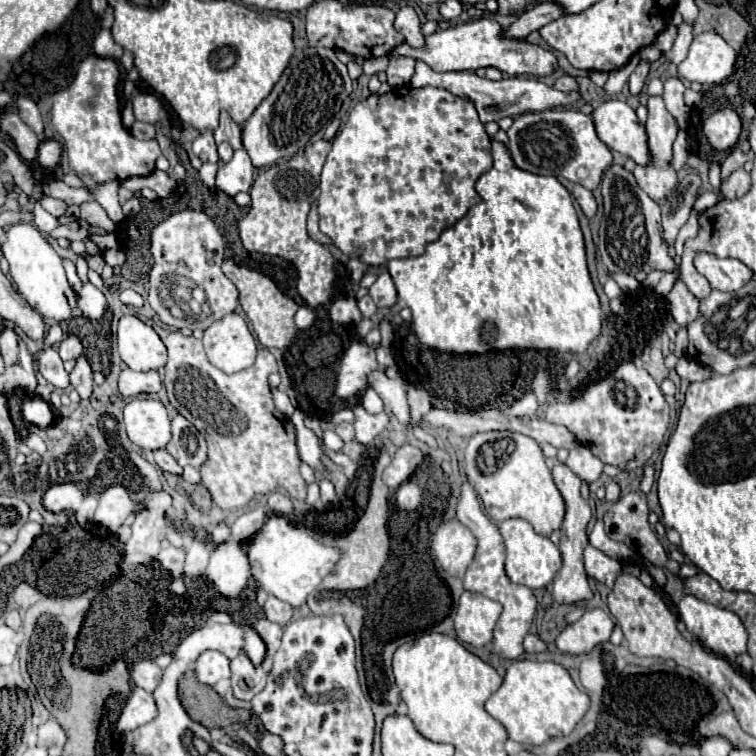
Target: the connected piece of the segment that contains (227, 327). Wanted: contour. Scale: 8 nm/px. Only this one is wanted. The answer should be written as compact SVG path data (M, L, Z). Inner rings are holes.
M231 312L203 332L207 358L219 370L233 374L255 362L257 344L243 316Z

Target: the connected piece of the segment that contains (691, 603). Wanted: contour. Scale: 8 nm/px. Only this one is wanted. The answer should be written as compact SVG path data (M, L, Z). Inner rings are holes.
M685 596L677 604L677 610L679 610L679 616L685 622L687 630L691 634L695 634L707 650L711 650L711 652L715 652L727 660L735 660L747 652L747 632L745 632L741 618L735 612L719 608L719 606L709 604L709 602L703 602L695 596Z

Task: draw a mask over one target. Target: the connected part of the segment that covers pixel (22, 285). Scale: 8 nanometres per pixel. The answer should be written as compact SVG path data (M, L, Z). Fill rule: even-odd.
M19 222L13 224L5 230L5 242L3 242L3 256L7 258L9 266L11 266L11 278L17 284L19 294L35 308L39 310L45 318L51 320L67 320L75 308L75 300L77 294L71 288L71 284L67 282L63 264L59 254L53 250L53 246L49 244L47 236L41 234L35 226L27 224L27 222Z

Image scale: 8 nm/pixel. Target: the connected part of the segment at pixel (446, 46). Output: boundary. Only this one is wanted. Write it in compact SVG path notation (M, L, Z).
M481 18L475 22L459 24L445 28L441 32L435 32L425 38L423 50L411 50L405 42L399 44L391 54L395 56L413 56L427 62L433 70L449 72L449 70L477 70L493 66L509 76L521 76L521 74L533 74L539 78L551 76L557 70L557 58L551 50L545 50L543 46L531 44L527 40L507 38L503 34L503 28L493 18Z

